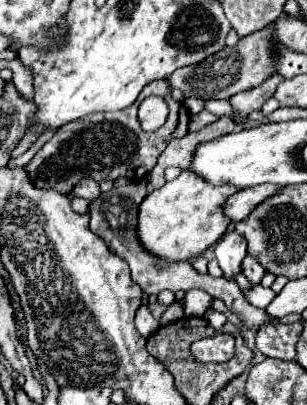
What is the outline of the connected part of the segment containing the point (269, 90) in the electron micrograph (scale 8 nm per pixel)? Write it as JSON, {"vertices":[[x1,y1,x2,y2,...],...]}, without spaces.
{"vertices":[[276,74,276,76,268,76,260,86,252,88,252,90,246,90,246,92,240,92,236,96,230,98,230,104,238,110,238,114,242,118,246,118,250,112,254,110,260,110,262,104,274,96,278,84,284,80,284,76]]}

